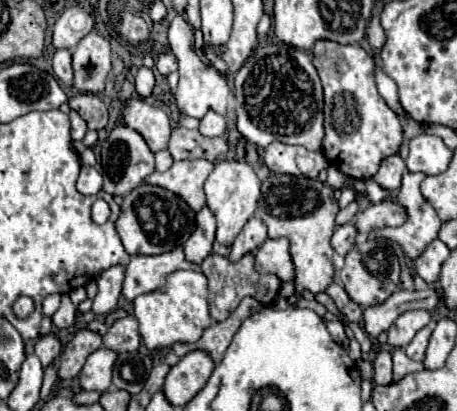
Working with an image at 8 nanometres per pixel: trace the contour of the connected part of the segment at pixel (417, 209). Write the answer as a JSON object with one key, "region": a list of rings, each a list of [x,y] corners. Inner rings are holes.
{"region":[[[407,172],[407,174],[403,176],[403,184],[401,184],[399,194],[397,194],[397,202],[403,204],[403,206],[407,208],[407,214],[409,214],[409,218],[407,218],[407,222],[405,222],[403,226],[381,228],[370,234],[358,233],[355,239],[356,244],[374,238],[389,238],[389,240],[399,242],[399,244],[403,246],[405,254],[407,254],[411,260],[417,260],[417,256],[421,256],[421,252],[429,246],[429,242],[433,242],[433,240],[437,238],[437,232],[439,232],[439,228],[441,228],[441,220],[439,220],[437,212],[433,210],[433,206],[431,206],[431,204],[421,196],[421,192],[419,192],[419,184],[423,182],[423,178],[425,178],[425,174],[421,174],[421,172],[419,172],[419,174]]]}

